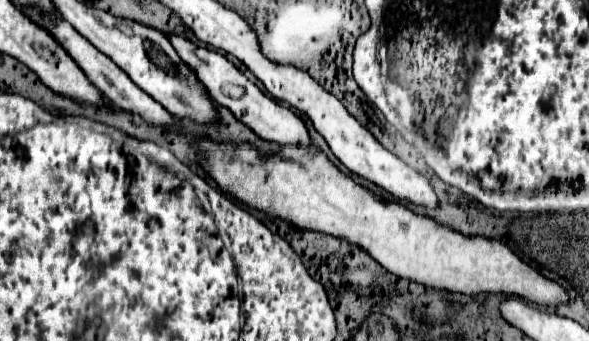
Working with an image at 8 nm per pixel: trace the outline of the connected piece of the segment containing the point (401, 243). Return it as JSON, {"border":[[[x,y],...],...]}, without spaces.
{"border":[[[198,140],[194,146],[206,154],[204,168],[224,192],[292,226],[320,230],[364,246],[376,262],[400,278],[450,292],[500,292],[552,306],[566,302],[564,288],[532,270],[508,246],[488,238],[462,236],[436,224],[432,218],[418,216],[396,202],[382,200],[344,176],[314,146],[284,146],[278,154],[268,158],[260,156],[252,144],[232,146]]]}

